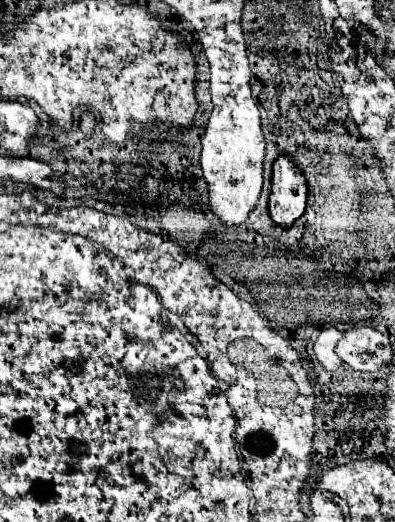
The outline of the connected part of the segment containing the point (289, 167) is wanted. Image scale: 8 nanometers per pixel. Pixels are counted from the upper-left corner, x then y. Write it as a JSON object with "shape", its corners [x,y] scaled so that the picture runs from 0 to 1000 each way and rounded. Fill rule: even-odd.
{"shape":[[[711,299],[691,314],[691,349],[681,372],[681,414],[706,437],[737,437],[772,406],[777,341],[737,310]]]}

